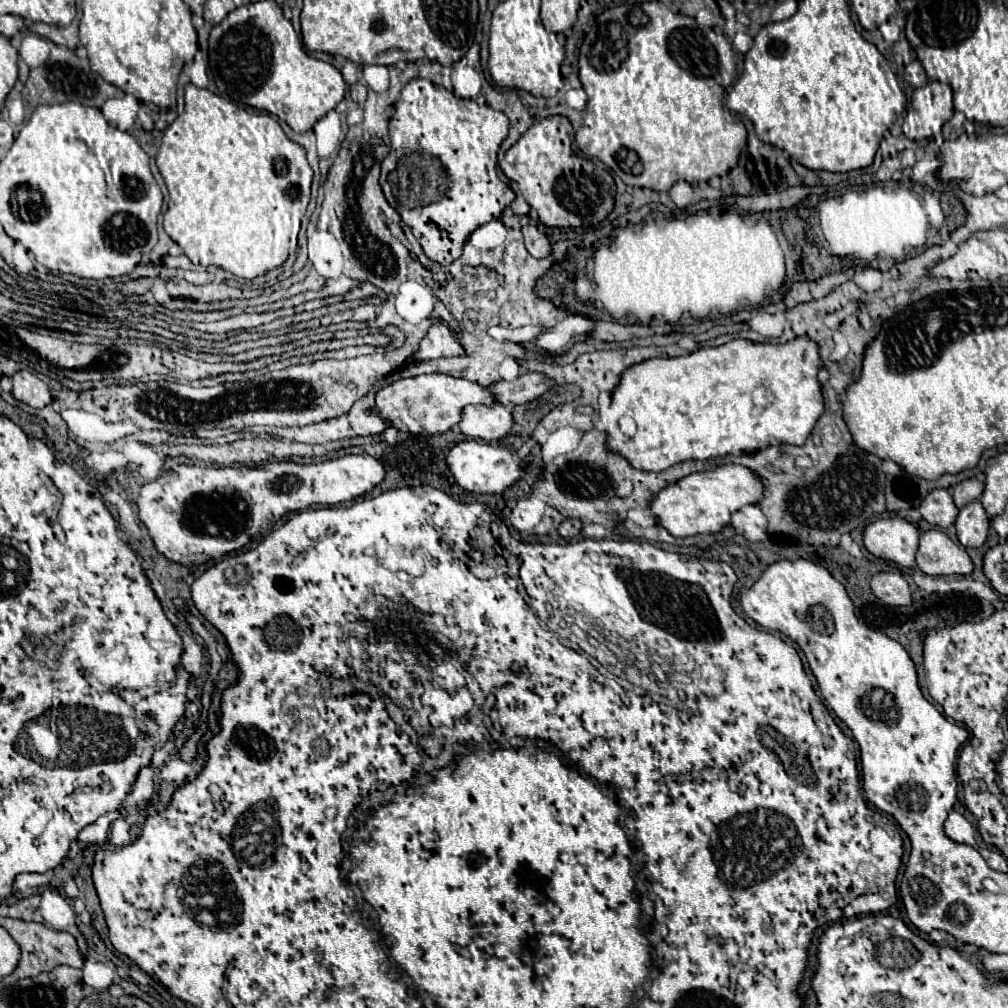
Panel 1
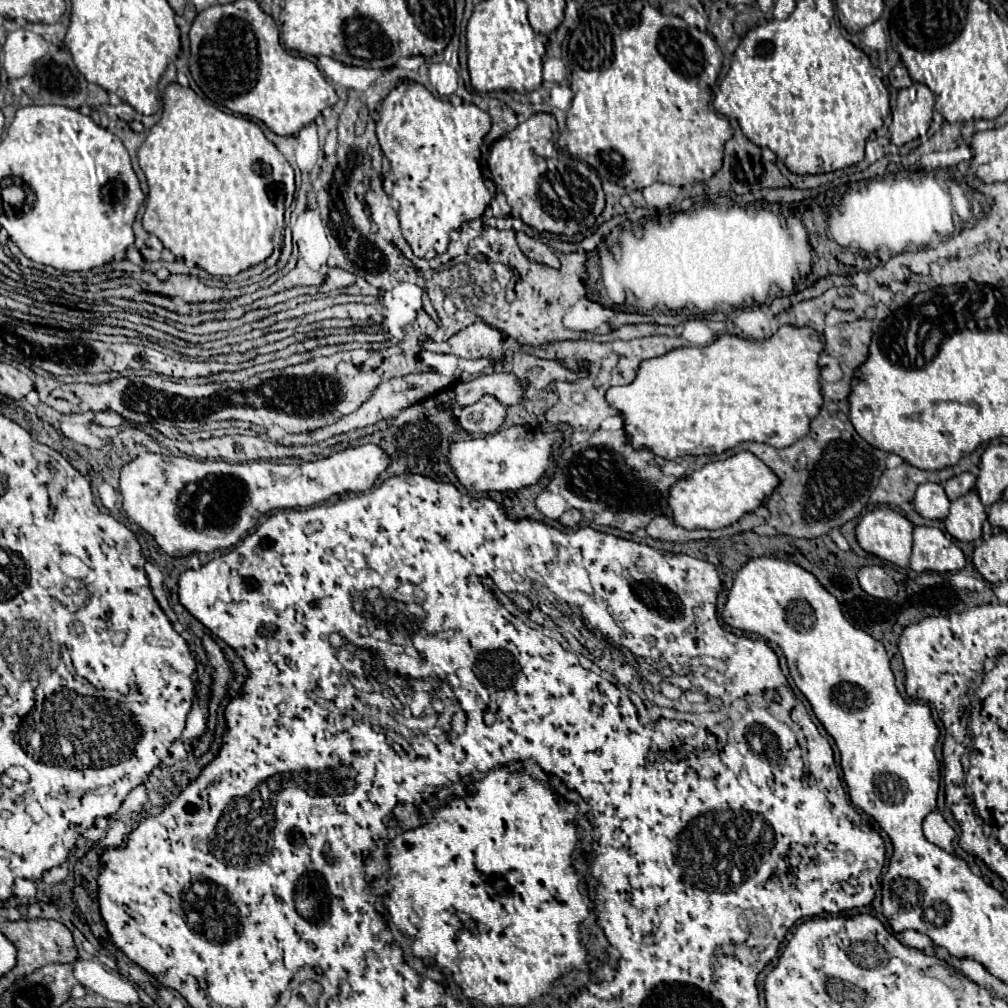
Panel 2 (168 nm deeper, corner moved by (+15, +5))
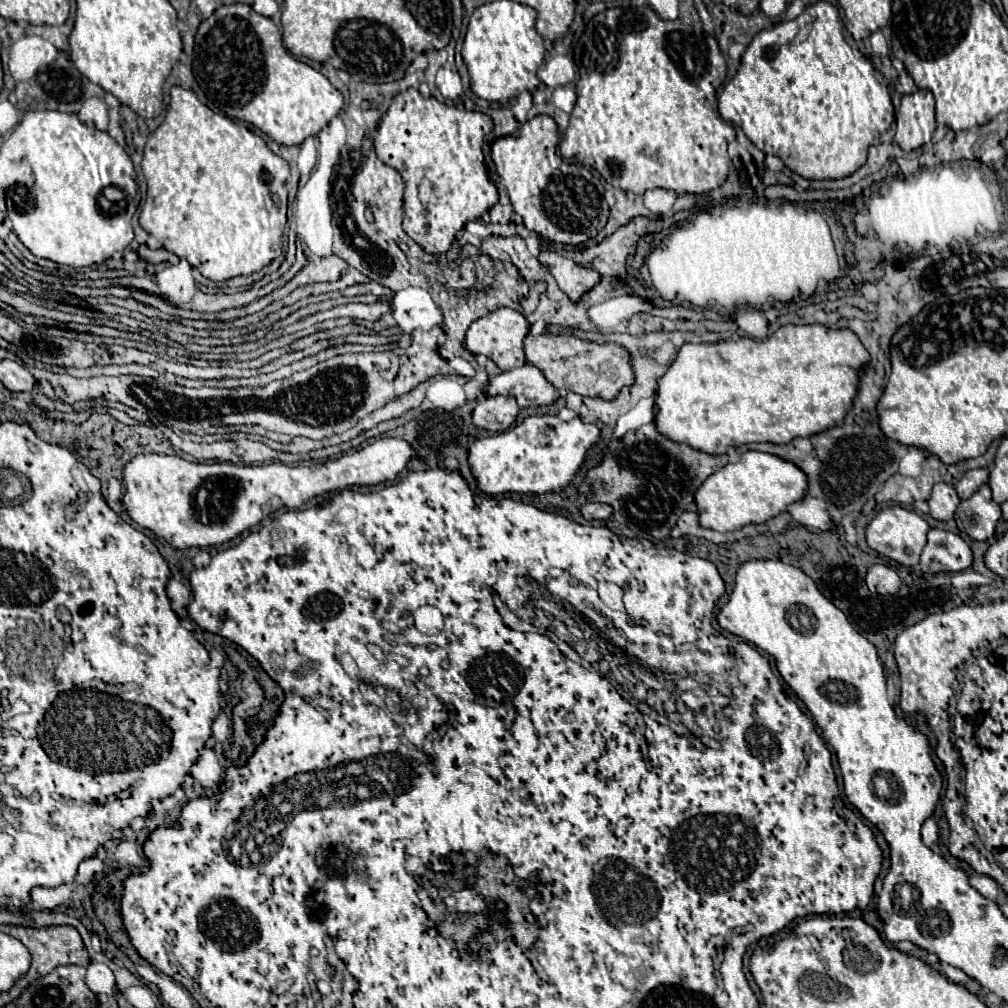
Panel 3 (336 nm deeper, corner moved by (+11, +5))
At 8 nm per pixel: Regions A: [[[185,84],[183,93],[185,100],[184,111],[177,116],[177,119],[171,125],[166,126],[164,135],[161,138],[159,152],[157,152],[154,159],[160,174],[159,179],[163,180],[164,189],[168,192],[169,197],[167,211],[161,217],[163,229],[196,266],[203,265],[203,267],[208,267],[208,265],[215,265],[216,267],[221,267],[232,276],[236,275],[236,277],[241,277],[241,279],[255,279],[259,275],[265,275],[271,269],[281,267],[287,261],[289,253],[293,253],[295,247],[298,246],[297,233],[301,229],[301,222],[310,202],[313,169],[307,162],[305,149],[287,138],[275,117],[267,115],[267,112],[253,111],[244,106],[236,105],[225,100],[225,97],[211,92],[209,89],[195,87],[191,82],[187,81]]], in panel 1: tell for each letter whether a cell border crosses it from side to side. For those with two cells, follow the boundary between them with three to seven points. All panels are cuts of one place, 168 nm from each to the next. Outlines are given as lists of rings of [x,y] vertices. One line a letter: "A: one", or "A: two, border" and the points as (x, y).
A: one

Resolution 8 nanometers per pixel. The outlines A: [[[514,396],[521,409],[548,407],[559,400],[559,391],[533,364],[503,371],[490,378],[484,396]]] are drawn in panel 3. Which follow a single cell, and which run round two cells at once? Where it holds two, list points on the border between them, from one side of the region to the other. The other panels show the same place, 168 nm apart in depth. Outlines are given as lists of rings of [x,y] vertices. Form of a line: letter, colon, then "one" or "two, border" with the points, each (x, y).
A: one

